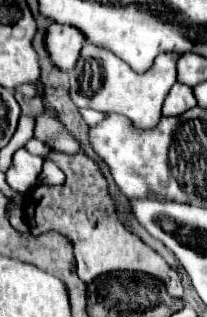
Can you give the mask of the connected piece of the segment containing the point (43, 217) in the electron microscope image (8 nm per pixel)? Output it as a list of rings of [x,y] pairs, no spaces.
[[[52,153],[48,159],[52,159],[66,173],[66,183],[60,187],[38,185],[36,191],[26,197],[26,223],[32,235],[56,231],[64,233],[64,237],[72,241],[76,273],[82,281],[92,283],[98,275],[112,271],[138,271],[152,277],[154,273],[174,273],[156,251],[152,251],[136,235],[126,231],[124,225],[118,221],[114,201],[110,199],[106,189],[106,181],[92,159],[82,153]]]

